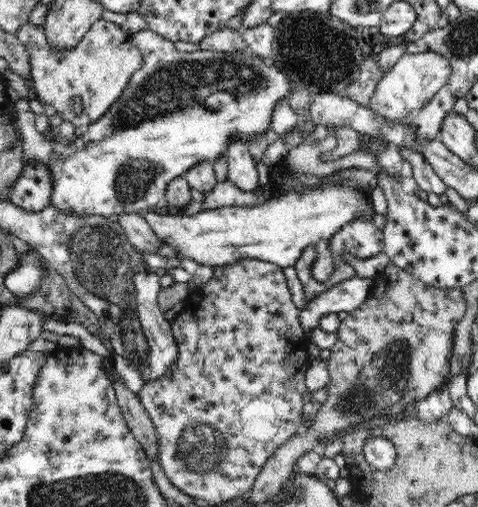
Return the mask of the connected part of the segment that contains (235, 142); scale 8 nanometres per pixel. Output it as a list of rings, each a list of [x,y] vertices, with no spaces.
[[[231,137],[227,143],[226,156],[228,157],[228,180],[239,189],[253,191],[264,183],[264,170],[256,165],[247,141],[240,137]]]

